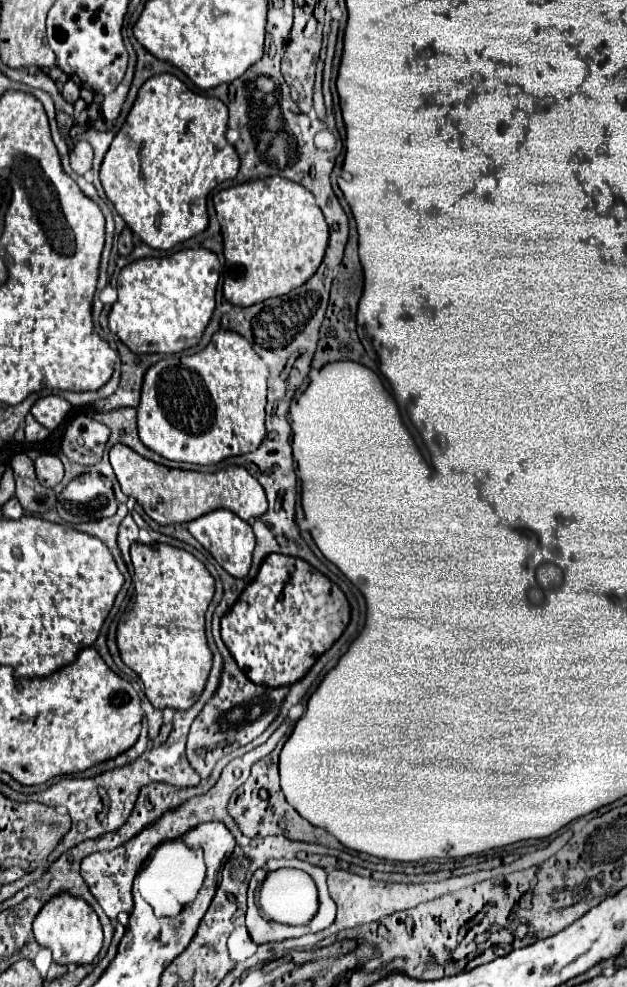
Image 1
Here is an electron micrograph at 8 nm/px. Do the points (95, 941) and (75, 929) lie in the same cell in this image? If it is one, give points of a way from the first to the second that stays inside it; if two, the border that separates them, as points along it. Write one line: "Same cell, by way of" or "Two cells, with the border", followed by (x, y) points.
Same cell, by way of (87, 946)

